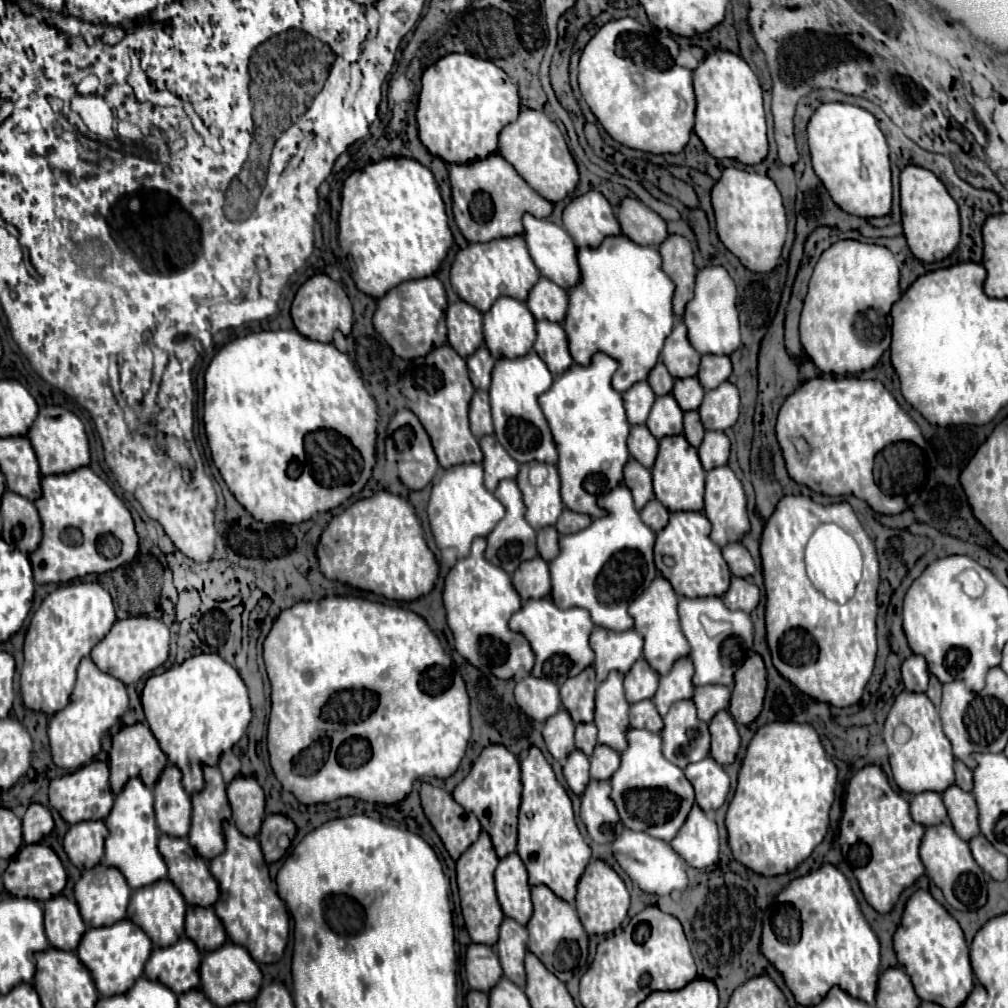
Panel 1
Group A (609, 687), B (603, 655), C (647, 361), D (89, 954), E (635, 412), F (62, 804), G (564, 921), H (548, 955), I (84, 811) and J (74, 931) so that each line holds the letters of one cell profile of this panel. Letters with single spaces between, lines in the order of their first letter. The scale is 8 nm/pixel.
A
B
C
D
E
F I
G H
J

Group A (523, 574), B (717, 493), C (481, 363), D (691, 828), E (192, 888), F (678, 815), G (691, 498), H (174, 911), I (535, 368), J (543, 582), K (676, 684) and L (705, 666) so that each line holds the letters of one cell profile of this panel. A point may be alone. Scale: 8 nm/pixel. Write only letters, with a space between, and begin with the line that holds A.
A J
B
C
D
E
F
G
H
I
K
L

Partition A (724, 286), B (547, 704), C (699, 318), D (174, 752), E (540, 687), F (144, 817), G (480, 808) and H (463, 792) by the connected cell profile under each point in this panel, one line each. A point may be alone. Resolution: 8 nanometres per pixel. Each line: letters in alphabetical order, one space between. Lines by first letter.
A C
B E
D
F
G H

